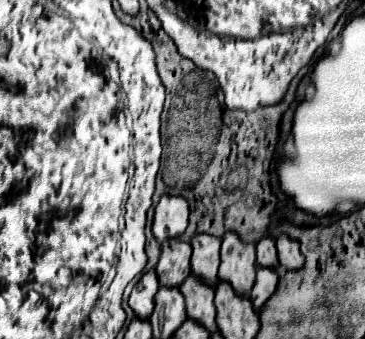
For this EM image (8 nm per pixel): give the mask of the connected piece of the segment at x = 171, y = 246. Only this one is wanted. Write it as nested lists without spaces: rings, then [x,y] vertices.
[[[166,240],[162,244],[162,256],[156,266],[160,286],[178,288],[190,274],[190,244],[182,240]]]

